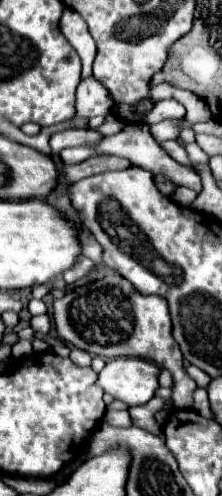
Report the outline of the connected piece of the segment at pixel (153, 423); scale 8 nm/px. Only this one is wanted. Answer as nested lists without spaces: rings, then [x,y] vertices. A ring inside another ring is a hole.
[[[155,396],[153,402],[147,402],[145,406],[129,408],[133,426],[147,426],[146,430],[162,430],[162,426],[155,420],[155,412],[161,410],[163,406],[165,406],[165,400],[159,398],[159,396]]]

